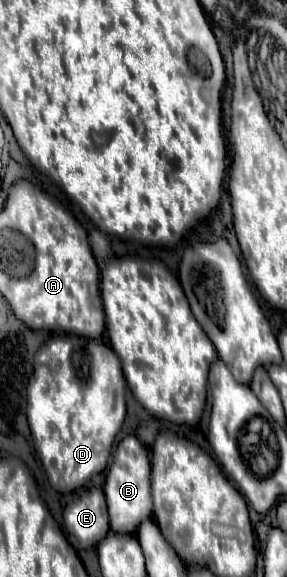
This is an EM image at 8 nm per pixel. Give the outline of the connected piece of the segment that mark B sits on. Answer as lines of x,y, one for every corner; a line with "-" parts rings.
127,435
115,449
113,463
109,467
103,493
109,509
111,531
115,533
135,533
137,527
153,515
151,511
151,465
145,447
135,435

